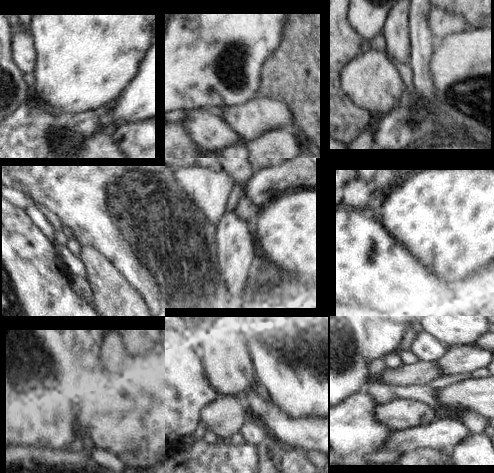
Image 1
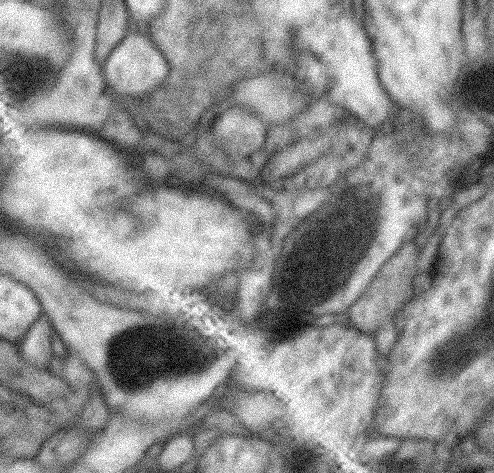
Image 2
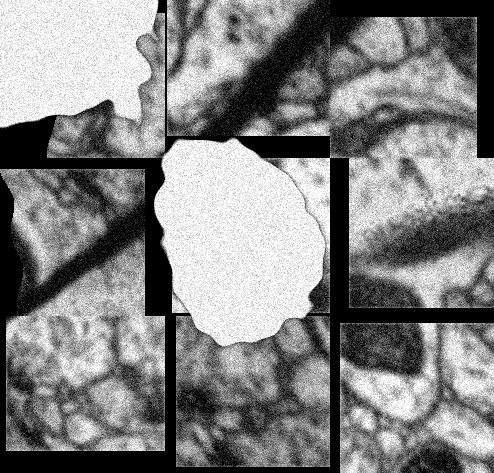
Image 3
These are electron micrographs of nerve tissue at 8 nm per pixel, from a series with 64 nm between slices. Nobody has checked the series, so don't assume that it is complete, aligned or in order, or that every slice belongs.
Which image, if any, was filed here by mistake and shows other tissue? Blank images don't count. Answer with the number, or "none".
none

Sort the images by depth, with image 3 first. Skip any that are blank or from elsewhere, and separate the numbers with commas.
3, 2, 1

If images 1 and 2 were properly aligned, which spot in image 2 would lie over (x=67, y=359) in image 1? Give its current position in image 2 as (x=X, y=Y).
(x=418, y=348)

